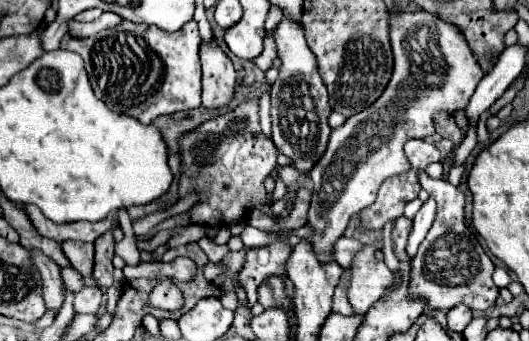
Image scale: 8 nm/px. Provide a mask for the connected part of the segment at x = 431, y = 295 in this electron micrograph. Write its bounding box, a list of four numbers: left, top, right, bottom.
[408,170,498,310]

